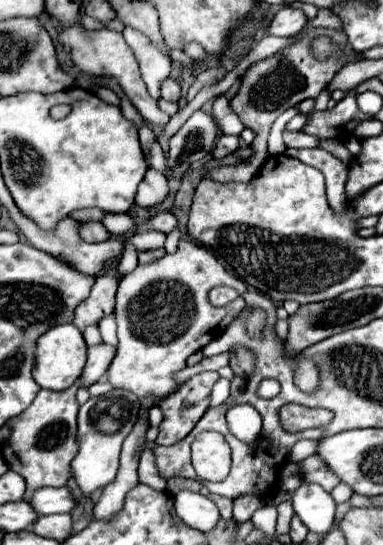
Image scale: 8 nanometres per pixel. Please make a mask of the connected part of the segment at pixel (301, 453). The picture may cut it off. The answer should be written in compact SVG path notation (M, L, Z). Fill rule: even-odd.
M297 441L295 447L291 449L289 461L303 461L309 455L317 453L317 443L315 441Z

